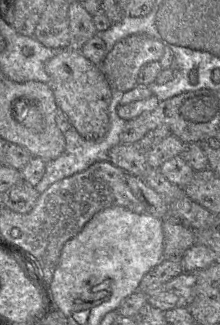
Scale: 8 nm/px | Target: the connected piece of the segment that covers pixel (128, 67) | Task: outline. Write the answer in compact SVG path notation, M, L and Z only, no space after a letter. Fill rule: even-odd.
M134 34L118 41L107 53L100 68L114 91L126 92L137 86L140 69L147 63L159 61L165 52L165 45L146 34Z

